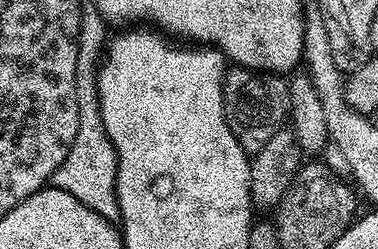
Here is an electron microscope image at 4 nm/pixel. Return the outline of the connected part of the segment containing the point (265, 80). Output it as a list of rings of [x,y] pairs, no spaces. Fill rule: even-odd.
[[[232,65],[224,73],[224,116],[242,149],[256,155],[274,133],[278,133],[289,118],[291,105],[289,80],[280,73],[251,71],[248,67]]]

